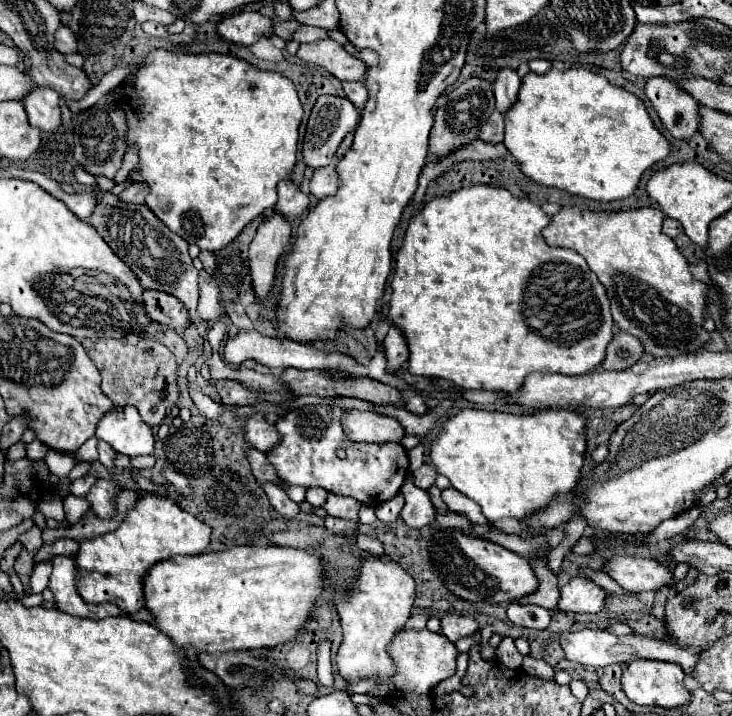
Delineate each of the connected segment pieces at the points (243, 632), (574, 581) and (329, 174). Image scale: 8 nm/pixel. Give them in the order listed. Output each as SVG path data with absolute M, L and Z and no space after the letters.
M240 545L224 551L204 551L190 557L158 561L144 573L142 589L146 609L154 617L154 627L168 635L174 645L190 645L196 651L248 651L286 643L310 619L314 601L324 591L324 565L316 555L290 547Z
M572 577L560 587L556 611L562 613L598 613L604 607L604 589L586 577Z
M328 165L328 167L314 171L314 177L310 181L310 193L316 199L324 199L324 197L334 195L336 187L338 187L338 173L336 173L334 165Z

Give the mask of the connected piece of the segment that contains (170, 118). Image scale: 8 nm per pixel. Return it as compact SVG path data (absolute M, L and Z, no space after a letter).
M154 49L150 51L142 63L138 63L132 71L130 83L124 87L124 101L120 105L126 113L128 121L128 149L138 147L138 167L132 175L134 183L148 183L150 193L146 197L148 209L166 223L170 231L180 235L186 243L198 245L202 251L220 251L224 249L242 229L248 225L254 217L262 215L266 209L272 209L276 205L276 185L278 181L286 179L290 175L292 165L296 163L296 147L298 147L298 127L302 121L302 105L298 99L298 93L294 89L294 83L286 79L280 73L270 71L258 71L256 67L248 65L242 59L236 59L232 55L220 55L220 53L204 53L204 55L192 55L192 53L172 53L166 49Z

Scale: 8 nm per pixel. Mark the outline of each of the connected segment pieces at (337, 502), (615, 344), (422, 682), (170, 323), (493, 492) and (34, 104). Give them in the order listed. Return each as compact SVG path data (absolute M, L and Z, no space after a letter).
M330 493L322 505L326 509L328 515L332 517L340 517L340 519L350 519L350 521L358 521L358 509L360 503L352 497L342 497L342 495L334 495Z
M614 325L614 337L608 343L606 357L600 363L600 369L624 371L636 365L636 361L640 361L642 357L644 357L644 349L640 349L640 343L636 341L636 337L630 337L630 333L624 333Z
M402 629L388 645L388 655L396 665L396 677L392 683L398 691L416 691L420 695L428 695L434 685L442 679L448 679L456 673L456 657L458 651L452 641L448 641L442 633L432 633L428 629Z
M144 291L144 311L152 321L176 331L182 331L190 325L184 305L176 301L176 297L162 291Z
M462 409L452 415L440 429L430 445L430 459L438 473L450 479L450 485L462 495L476 501L486 519L496 521L502 517L522 519L538 509L544 509L554 495L568 493L578 483L586 455L584 417L572 411L536 411L532 415L488 413L480 409Z
M36 87L22 101L28 121L32 127L38 127L44 133L54 133L60 125L60 99L54 89Z

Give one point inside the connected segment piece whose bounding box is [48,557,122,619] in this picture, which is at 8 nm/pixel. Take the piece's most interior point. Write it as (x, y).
(63, 577)

